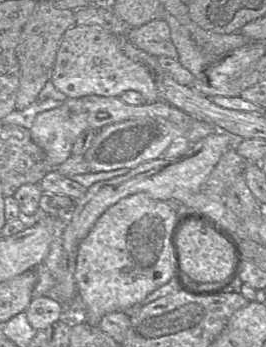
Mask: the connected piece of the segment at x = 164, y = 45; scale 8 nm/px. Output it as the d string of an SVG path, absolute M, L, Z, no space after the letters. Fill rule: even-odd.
M162 18L129 28L126 38L137 48L155 57L168 56L174 59L178 57L171 40L170 27Z

